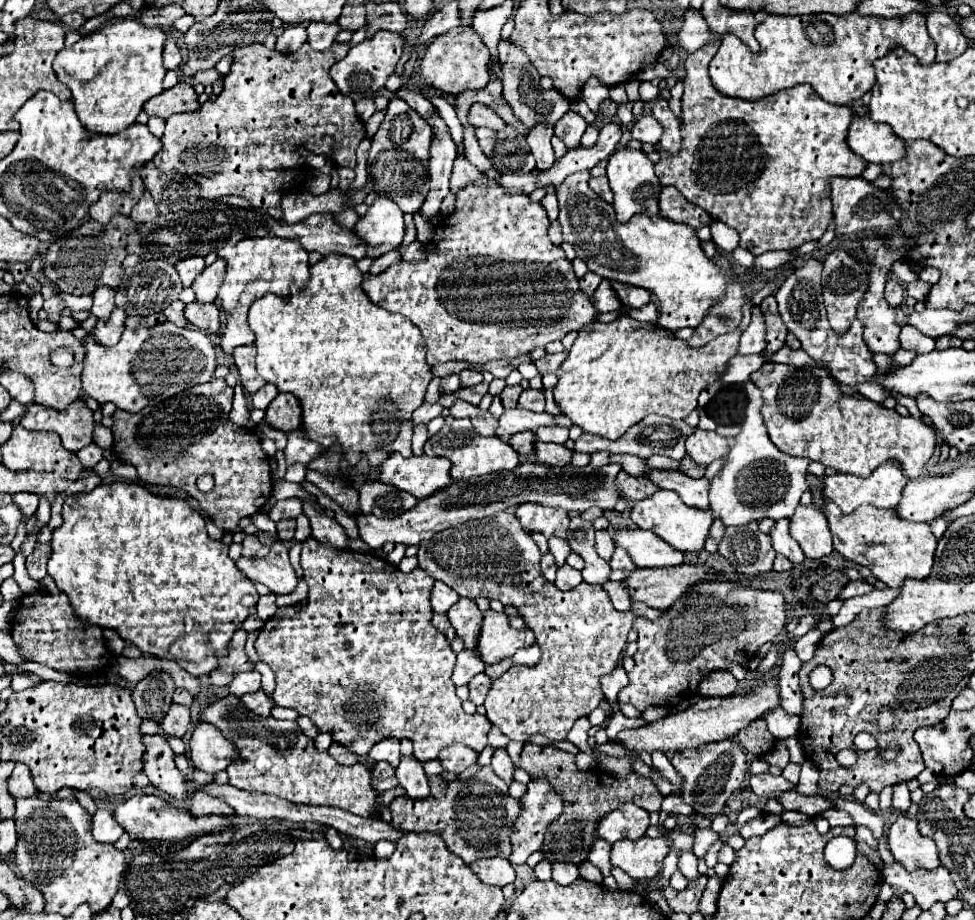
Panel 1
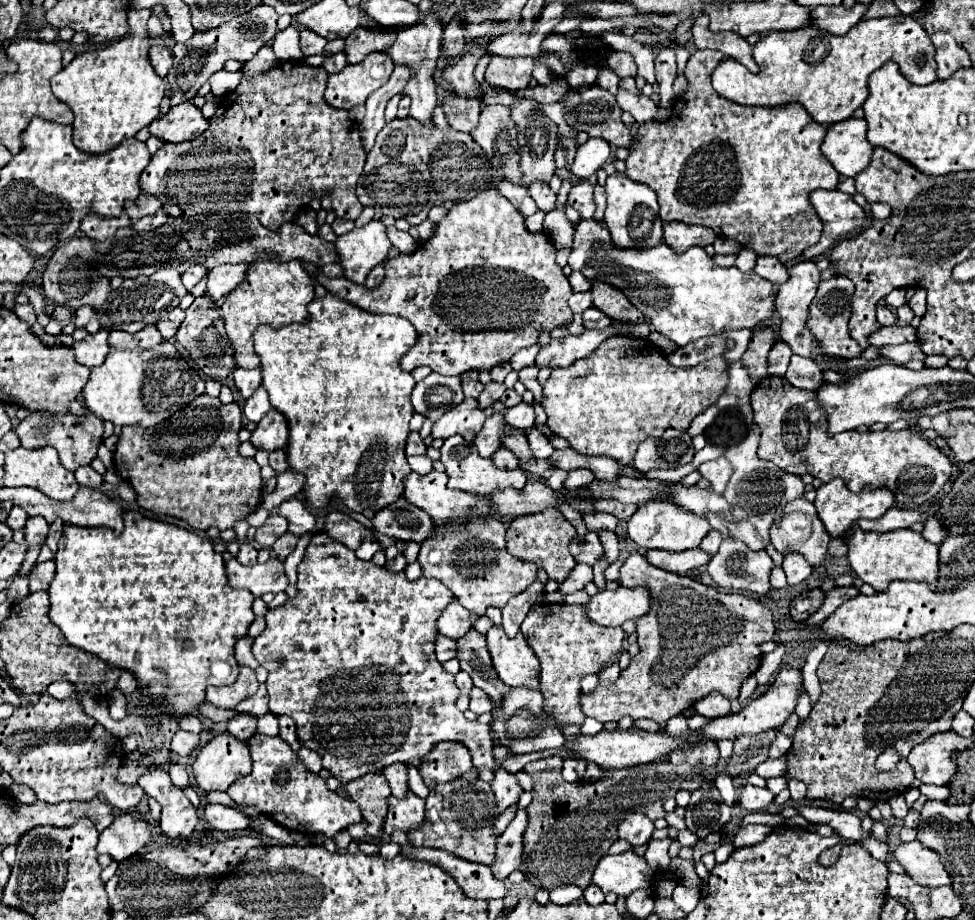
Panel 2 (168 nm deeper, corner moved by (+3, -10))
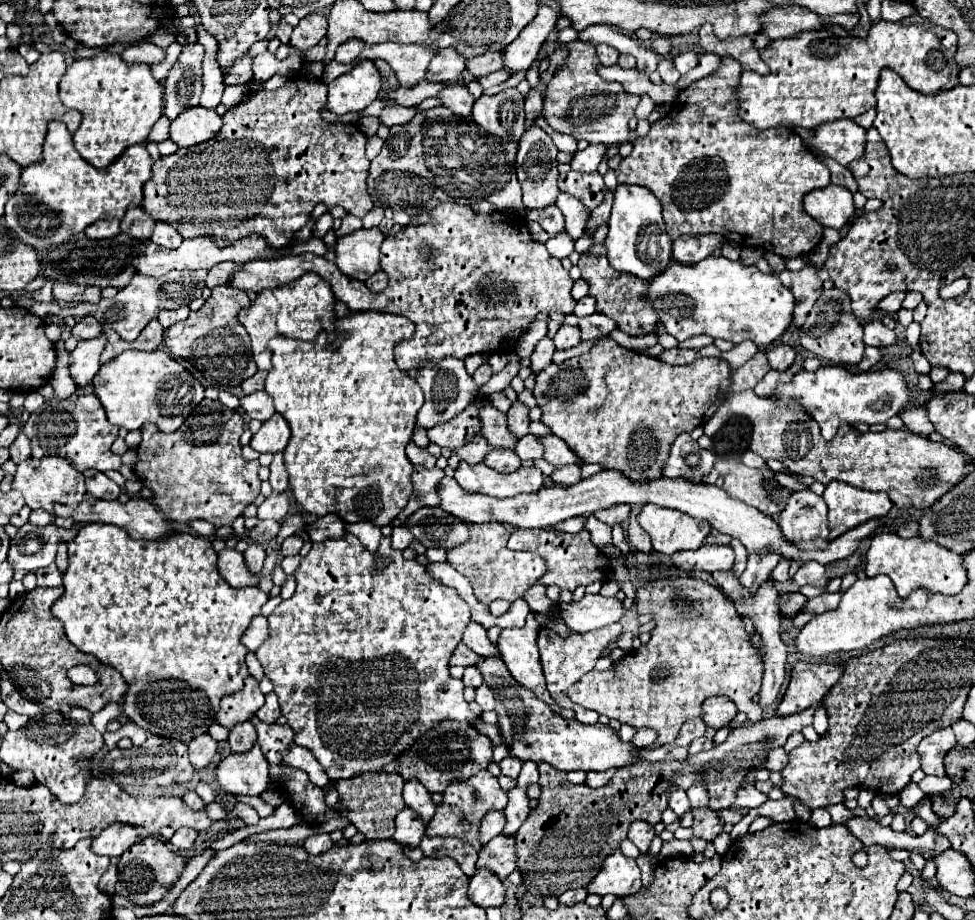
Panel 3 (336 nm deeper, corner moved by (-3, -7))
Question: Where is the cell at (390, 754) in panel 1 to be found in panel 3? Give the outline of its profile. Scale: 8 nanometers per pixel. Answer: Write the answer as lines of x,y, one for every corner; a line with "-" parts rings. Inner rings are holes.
414,779
406,781
402,797
404,797
404,803
424,819
424,823
428,823
432,819
436,805
430,799
430,793
424,785
418,785
418,781
414,781

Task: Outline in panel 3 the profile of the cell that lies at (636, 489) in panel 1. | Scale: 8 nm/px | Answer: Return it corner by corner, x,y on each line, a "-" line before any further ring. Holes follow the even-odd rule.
612,505
612,507
608,507
608,509
600,509
598,513
594,513
594,517
596,517
598,521
602,521
602,523
616,525
616,523
628,521
630,511
632,511
630,505

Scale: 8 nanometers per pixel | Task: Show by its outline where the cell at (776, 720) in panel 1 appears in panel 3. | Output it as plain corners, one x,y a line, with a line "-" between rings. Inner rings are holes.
778,747
774,751
768,753
768,759
766,759
766,767
770,771
782,771
786,767
786,761
788,761
788,753
784,751
784,747

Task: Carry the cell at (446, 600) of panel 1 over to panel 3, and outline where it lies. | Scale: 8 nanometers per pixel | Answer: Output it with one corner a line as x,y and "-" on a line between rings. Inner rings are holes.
468,621
466,631
462,635
462,643
468,645
476,655
498,655
496,645
490,643
486,637
486,629
476,621

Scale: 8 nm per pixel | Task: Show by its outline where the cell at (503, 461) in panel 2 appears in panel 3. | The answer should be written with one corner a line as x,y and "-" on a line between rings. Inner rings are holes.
492,449
492,451
486,455
484,463
486,463
488,467
500,471
500,473
512,473
512,471
516,471
516,469
522,465
520,457
518,457
512,449

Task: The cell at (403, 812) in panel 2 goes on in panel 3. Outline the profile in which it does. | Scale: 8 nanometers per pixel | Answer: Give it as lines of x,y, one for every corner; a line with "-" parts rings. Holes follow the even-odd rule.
404,807
404,809
396,815
394,841
400,843
400,845
418,847
420,839
424,837
424,829
426,829
426,825
422,825
422,821
418,821
418,815
416,815
414,811
410,811
408,807

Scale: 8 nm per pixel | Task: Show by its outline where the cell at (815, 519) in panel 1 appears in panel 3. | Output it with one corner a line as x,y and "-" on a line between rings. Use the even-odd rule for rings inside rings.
810,489
796,491
784,511
778,525
786,541
792,541
796,549
826,549
828,539
828,507
824,499

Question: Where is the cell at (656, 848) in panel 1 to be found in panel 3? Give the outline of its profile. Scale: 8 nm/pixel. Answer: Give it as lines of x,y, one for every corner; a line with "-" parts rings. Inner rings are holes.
616,849
610,857
606,857
600,873
586,889
588,893
598,893
598,895
612,893
616,897
628,897
638,893
640,887
642,887
640,869
636,861
624,857
624,853

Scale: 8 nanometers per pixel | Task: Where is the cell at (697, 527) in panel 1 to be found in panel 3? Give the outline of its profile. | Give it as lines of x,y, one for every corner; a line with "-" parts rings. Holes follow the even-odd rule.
646,503
638,513
640,527
650,535
652,547
660,553
672,555
680,549
698,549
708,533
710,523
694,519
676,509
664,509
654,503

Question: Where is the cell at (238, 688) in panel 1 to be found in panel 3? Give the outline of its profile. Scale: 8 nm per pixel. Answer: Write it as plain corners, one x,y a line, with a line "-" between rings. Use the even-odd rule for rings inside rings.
274,691
266,695
266,703
262,705
262,709
258,709
256,717
264,723
274,723
280,717
280,705
278,705
278,697

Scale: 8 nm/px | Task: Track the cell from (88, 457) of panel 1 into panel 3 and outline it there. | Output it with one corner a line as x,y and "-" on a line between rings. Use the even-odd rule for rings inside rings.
86,471
84,473
86,477
86,491
98,499
118,499
120,495
120,487
110,481
104,473
98,473
98,471

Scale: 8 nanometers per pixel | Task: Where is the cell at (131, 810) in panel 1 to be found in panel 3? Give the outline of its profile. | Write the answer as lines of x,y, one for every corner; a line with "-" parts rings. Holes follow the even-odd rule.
114,823
108,825
98,837
94,837
92,851
106,857
120,857
126,849
130,849
138,841
140,835
136,833
136,827

